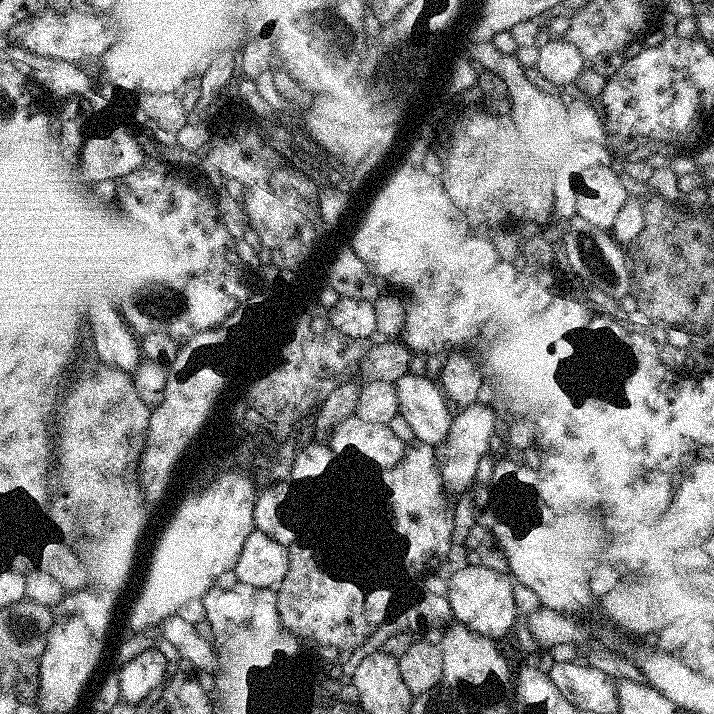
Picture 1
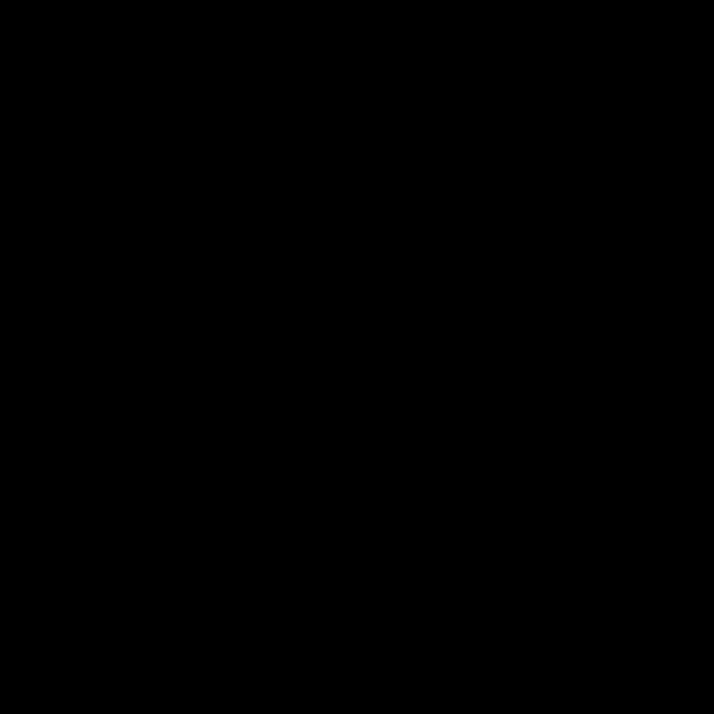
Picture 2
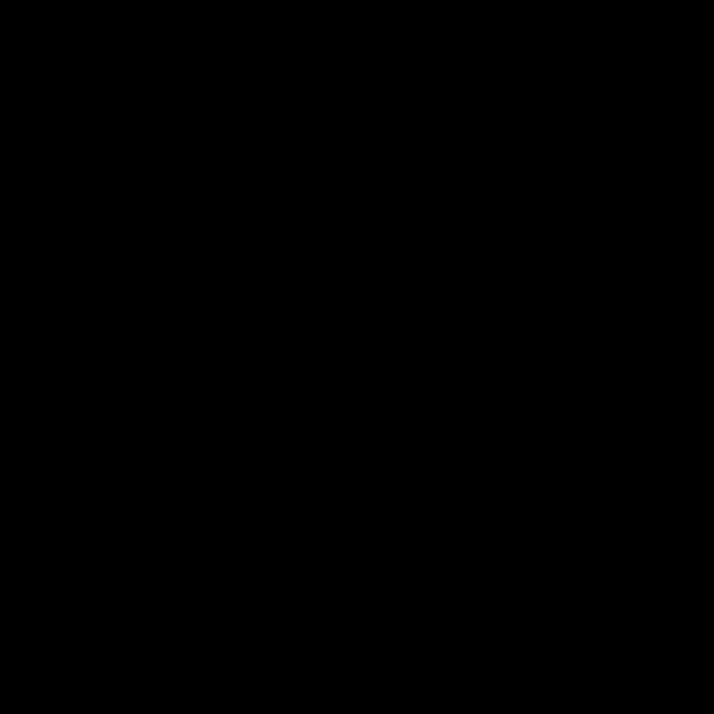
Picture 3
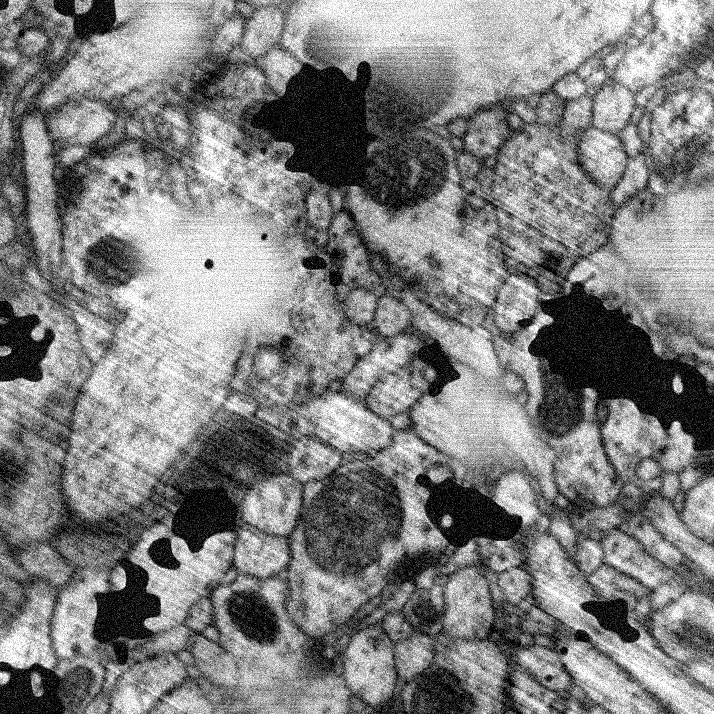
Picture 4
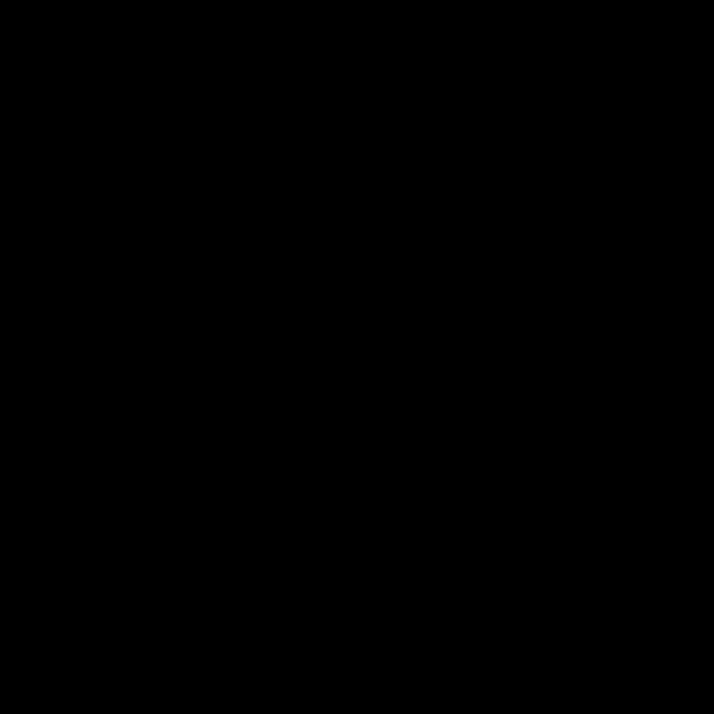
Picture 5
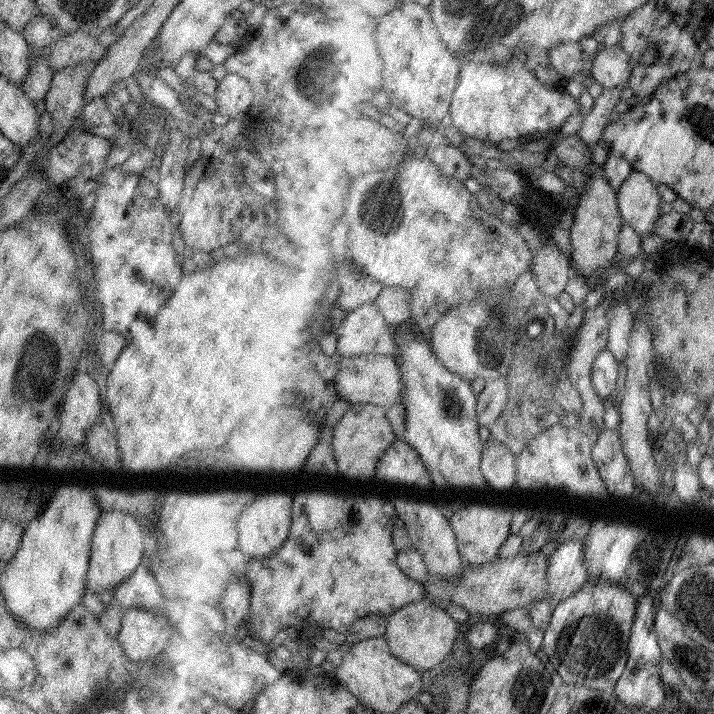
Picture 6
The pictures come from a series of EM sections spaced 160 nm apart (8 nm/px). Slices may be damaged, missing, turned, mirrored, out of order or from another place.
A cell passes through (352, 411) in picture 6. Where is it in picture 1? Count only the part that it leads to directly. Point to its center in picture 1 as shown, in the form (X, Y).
(379, 404)

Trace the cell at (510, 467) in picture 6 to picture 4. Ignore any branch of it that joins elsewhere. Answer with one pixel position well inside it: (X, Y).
(514, 500)

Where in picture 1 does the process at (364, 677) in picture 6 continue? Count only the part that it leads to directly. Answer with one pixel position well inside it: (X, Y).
(383, 692)

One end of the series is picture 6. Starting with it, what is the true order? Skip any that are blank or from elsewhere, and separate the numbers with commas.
6, 1, 4

